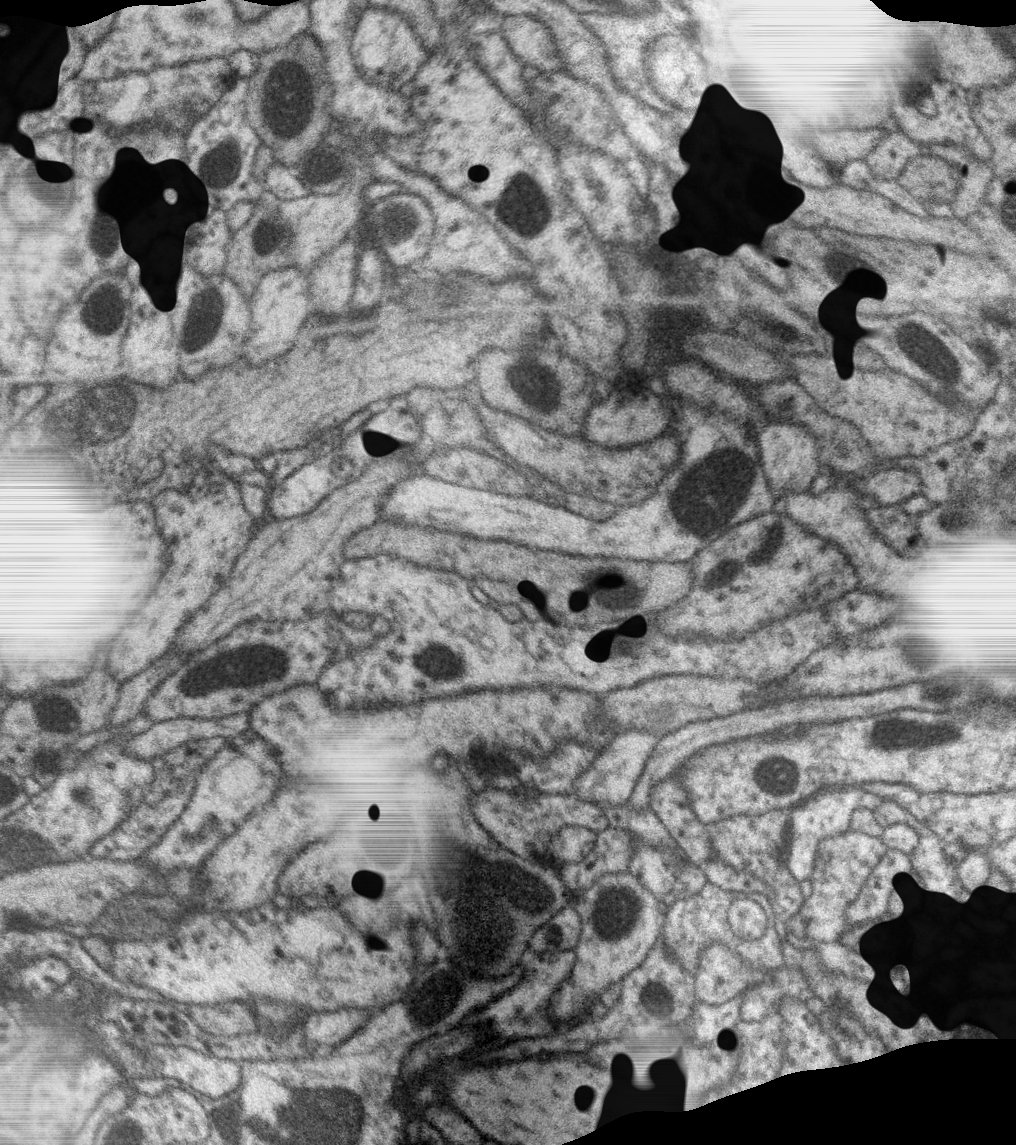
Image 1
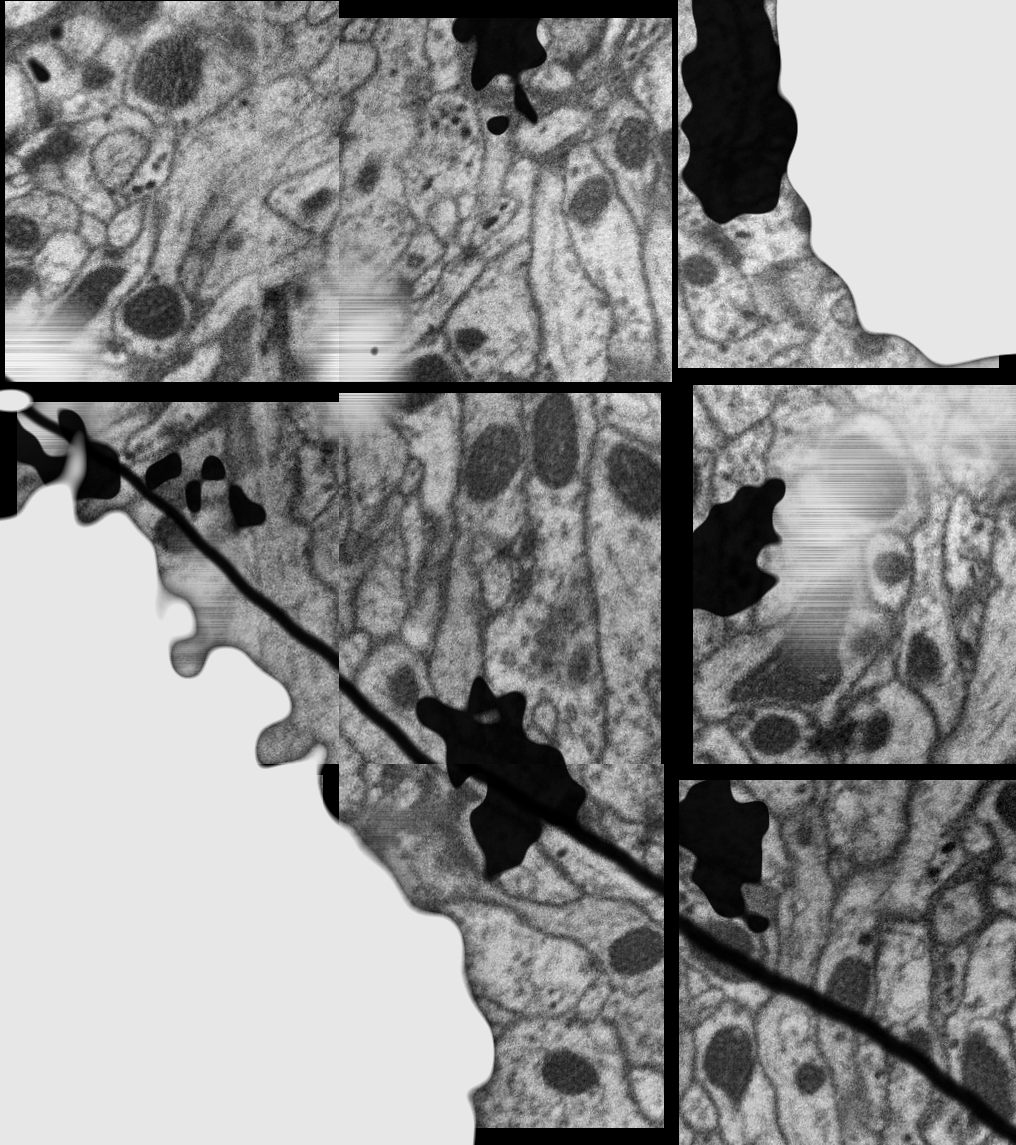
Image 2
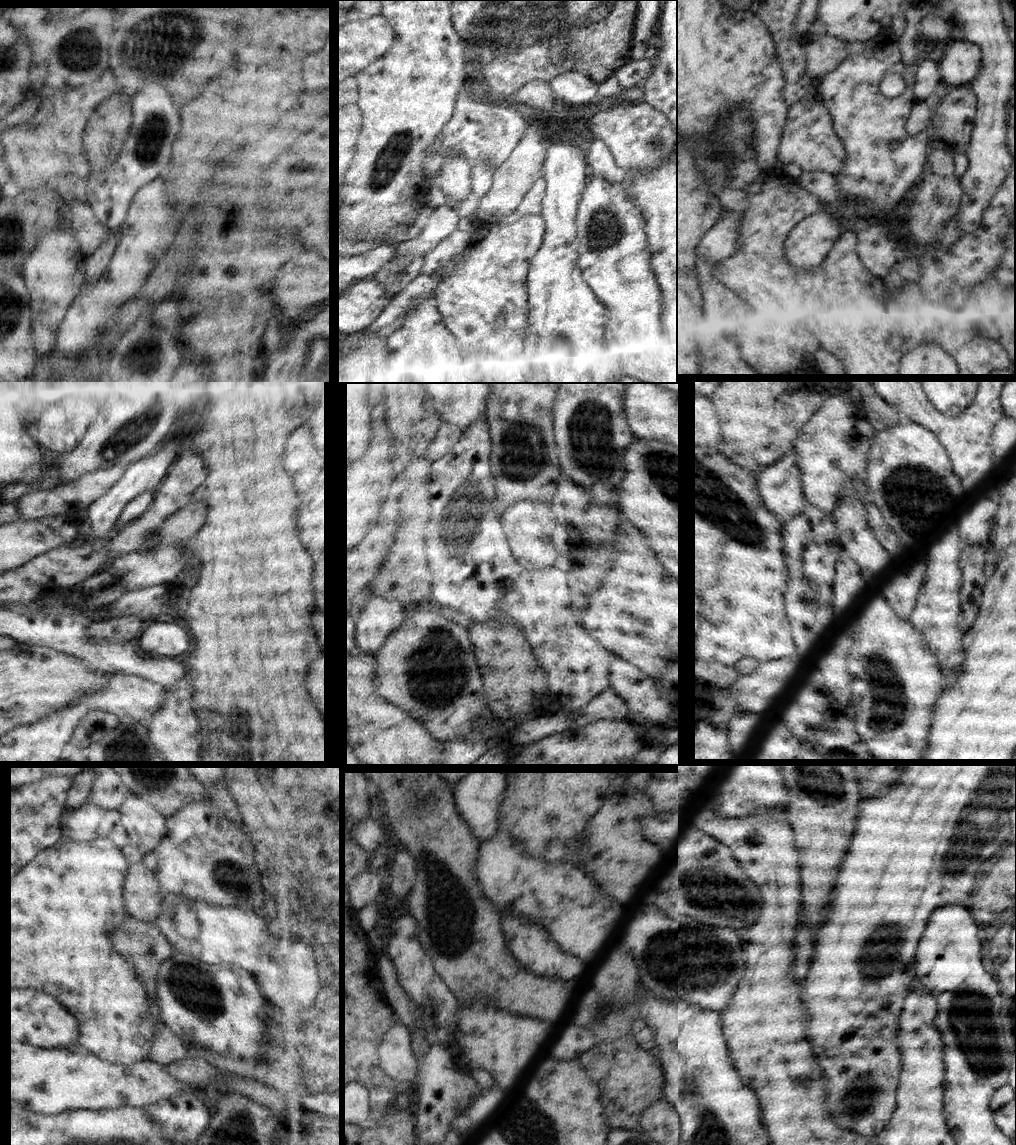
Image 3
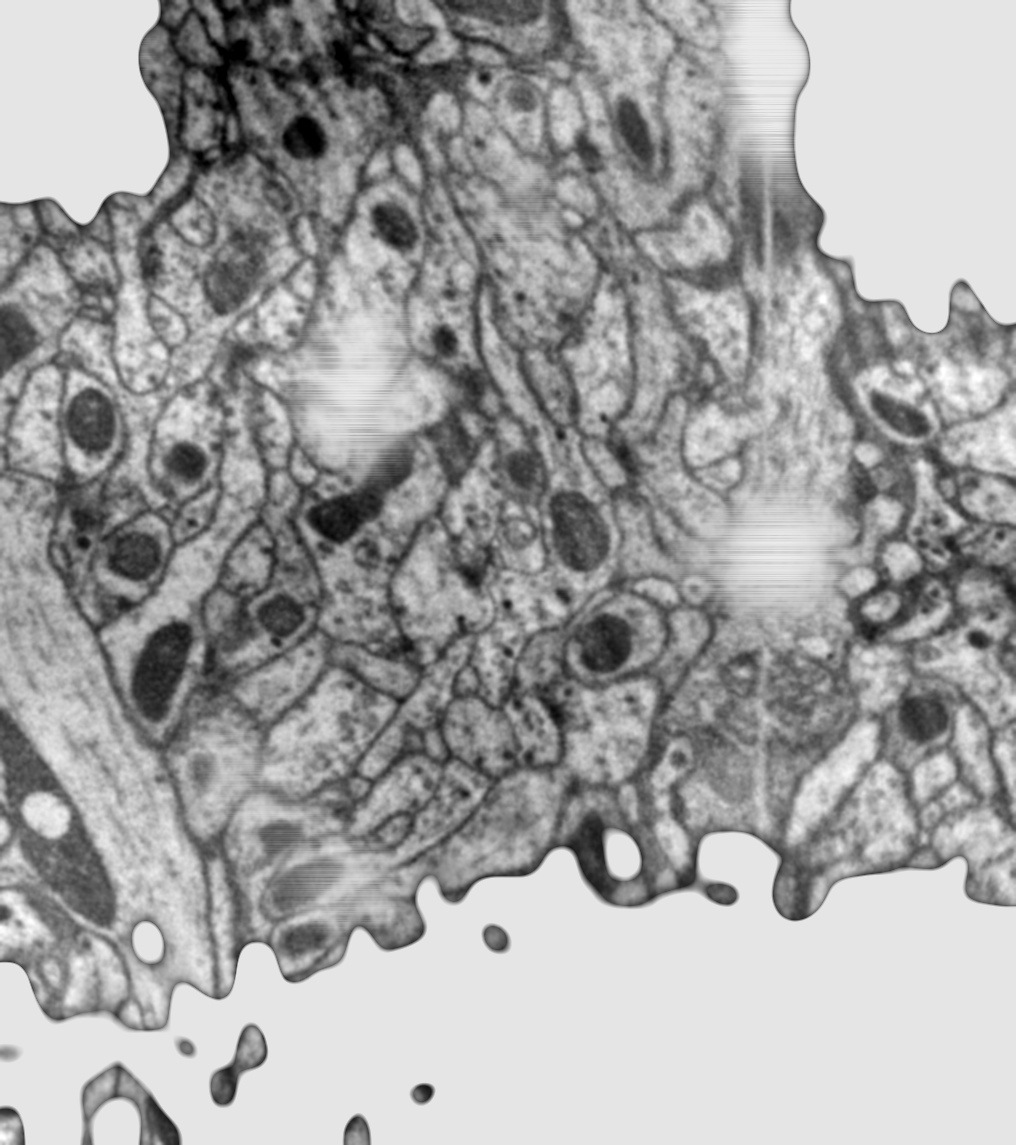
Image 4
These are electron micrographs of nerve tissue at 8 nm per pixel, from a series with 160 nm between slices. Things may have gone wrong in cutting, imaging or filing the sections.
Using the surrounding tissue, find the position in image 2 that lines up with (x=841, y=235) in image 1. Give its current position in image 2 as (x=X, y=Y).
(x=188, y=258)

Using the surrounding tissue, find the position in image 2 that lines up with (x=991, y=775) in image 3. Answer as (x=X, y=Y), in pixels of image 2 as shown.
(x=971, y=804)

